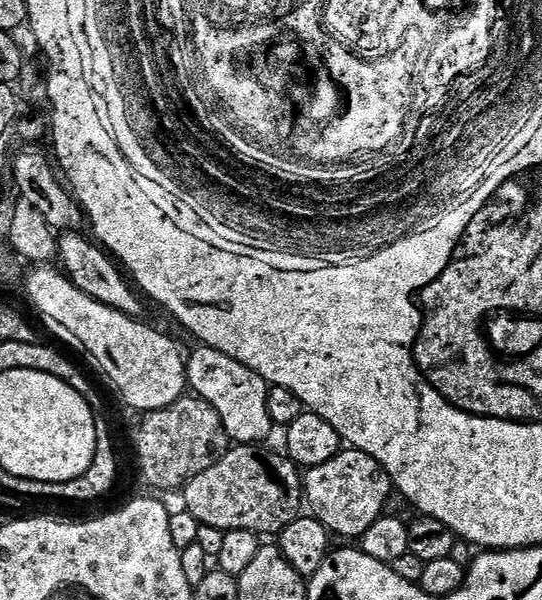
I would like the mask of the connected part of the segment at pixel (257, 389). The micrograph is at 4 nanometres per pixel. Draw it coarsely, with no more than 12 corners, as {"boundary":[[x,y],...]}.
{"boundary":[[202,345],[185,363],[190,390],[231,441],[273,430],[267,382]]}

